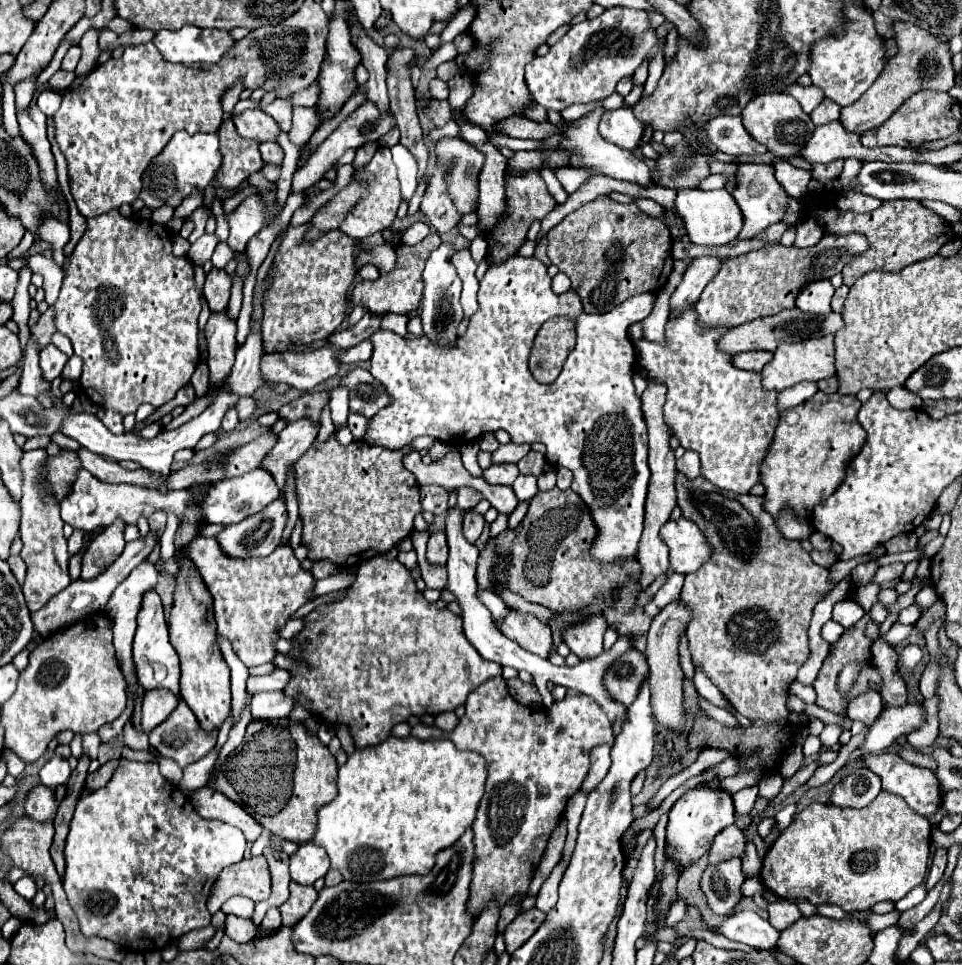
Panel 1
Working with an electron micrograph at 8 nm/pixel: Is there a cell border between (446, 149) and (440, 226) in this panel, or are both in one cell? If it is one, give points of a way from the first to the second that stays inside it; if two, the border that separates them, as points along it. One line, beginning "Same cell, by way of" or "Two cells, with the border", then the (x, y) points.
Two cells, with the border (438, 165), (446, 169), (447, 194), (453, 201), (457, 212), (462, 215)

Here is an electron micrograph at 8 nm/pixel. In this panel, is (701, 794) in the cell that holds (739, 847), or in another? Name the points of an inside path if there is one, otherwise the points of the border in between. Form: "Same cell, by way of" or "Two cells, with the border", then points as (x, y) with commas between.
Two cells, with the border (707, 854), (713, 845), (715, 836), (721, 830), (734, 823)

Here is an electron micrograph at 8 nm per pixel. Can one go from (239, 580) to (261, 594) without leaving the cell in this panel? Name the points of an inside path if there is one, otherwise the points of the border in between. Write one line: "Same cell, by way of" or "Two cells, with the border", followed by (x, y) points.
Same cell, by way of (246, 594)

